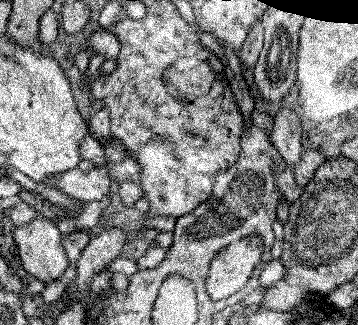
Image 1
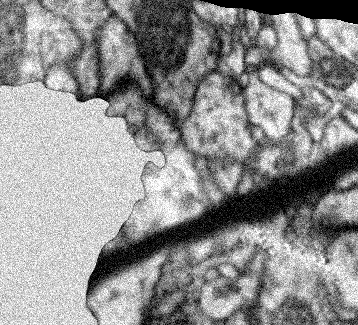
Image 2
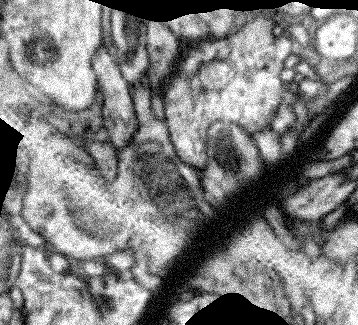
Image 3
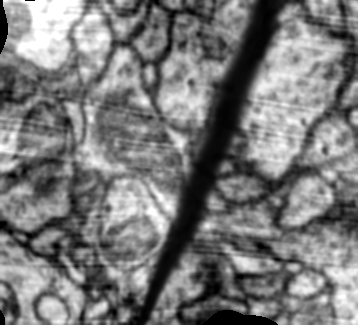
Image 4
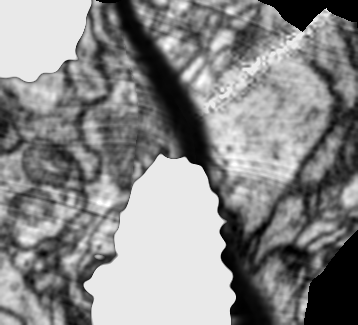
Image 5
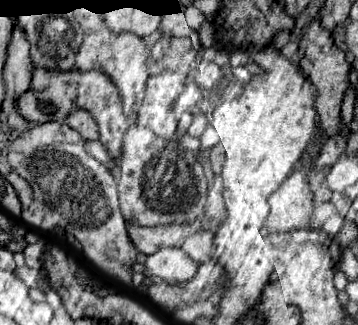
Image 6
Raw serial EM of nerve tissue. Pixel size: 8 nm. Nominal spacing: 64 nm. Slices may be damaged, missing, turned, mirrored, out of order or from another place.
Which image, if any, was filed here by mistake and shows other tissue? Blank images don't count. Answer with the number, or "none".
2

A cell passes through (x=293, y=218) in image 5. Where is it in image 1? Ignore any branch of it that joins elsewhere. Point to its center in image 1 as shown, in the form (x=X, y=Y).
(x=38, y=243)

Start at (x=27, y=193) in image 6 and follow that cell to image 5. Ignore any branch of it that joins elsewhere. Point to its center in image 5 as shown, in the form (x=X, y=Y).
(x=86, y=158)

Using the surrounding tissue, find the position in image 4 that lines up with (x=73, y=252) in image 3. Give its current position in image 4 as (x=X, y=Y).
(x=29, y=232)

